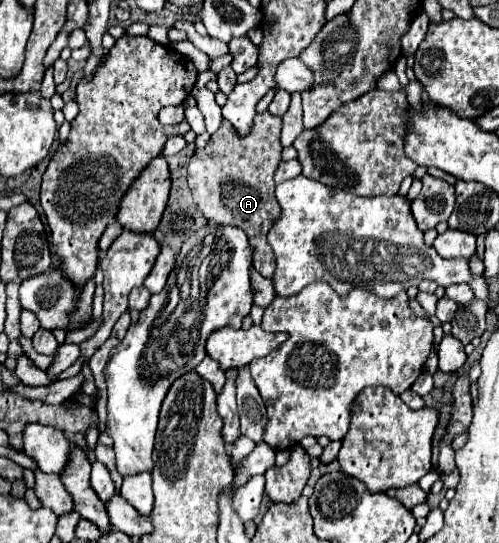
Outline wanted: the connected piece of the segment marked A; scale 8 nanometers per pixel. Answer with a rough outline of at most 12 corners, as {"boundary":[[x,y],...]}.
{"boundary":[[223,119],[187,167],[195,205],[239,227],[273,277],[281,119]]}

